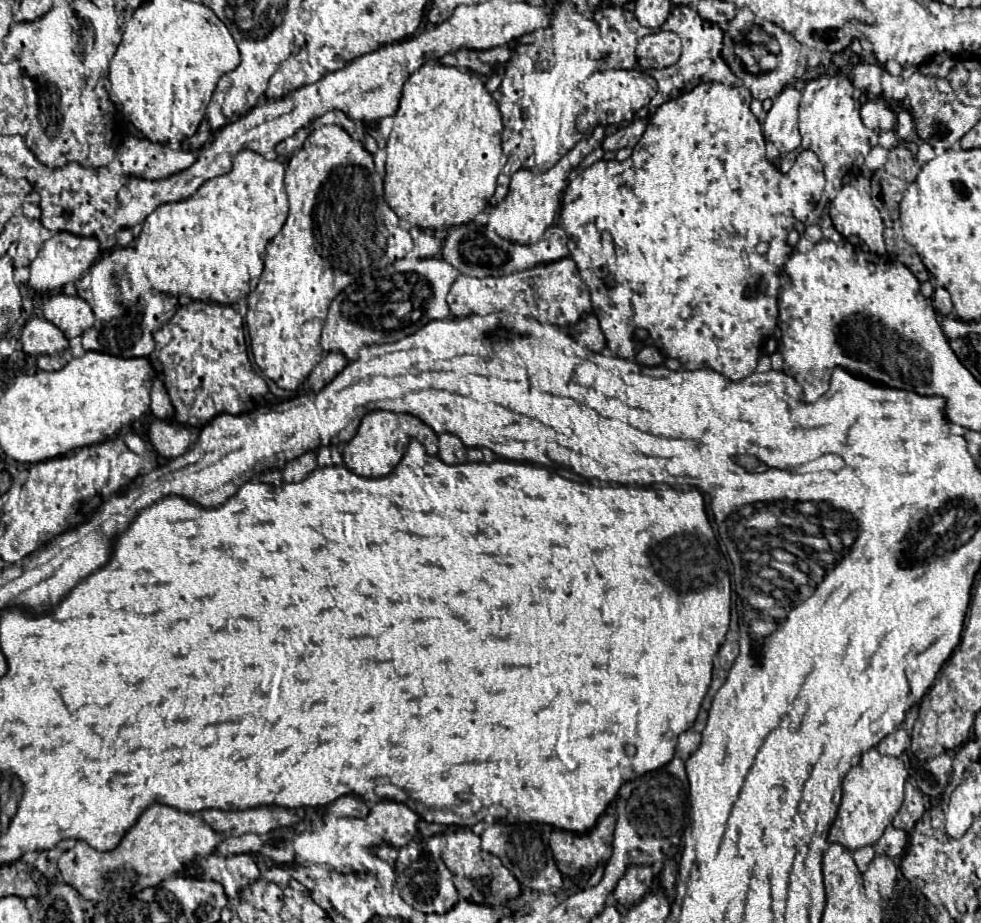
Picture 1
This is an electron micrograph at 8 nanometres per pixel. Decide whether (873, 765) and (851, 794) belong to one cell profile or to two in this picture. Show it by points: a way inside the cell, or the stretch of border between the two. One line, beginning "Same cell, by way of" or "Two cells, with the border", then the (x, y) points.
Same cell, by way of (874, 785), (866, 794)

